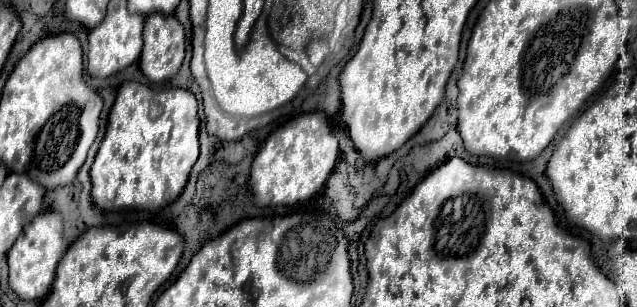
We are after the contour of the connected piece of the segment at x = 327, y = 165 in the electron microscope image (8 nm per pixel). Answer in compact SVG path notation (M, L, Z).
M323 112L301 114L277 128L251 166L251 190L257 206L291 206L315 196L327 182L339 158L339 144Z

